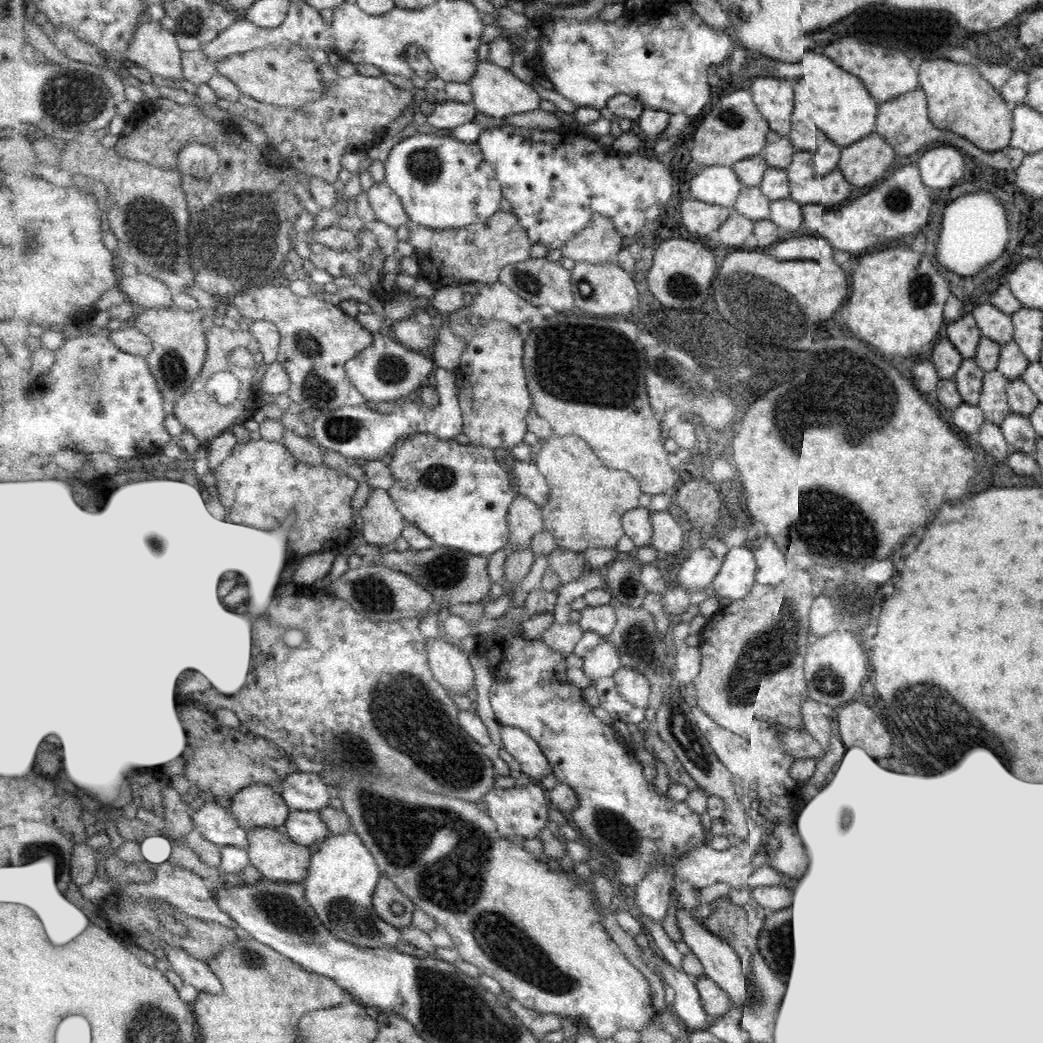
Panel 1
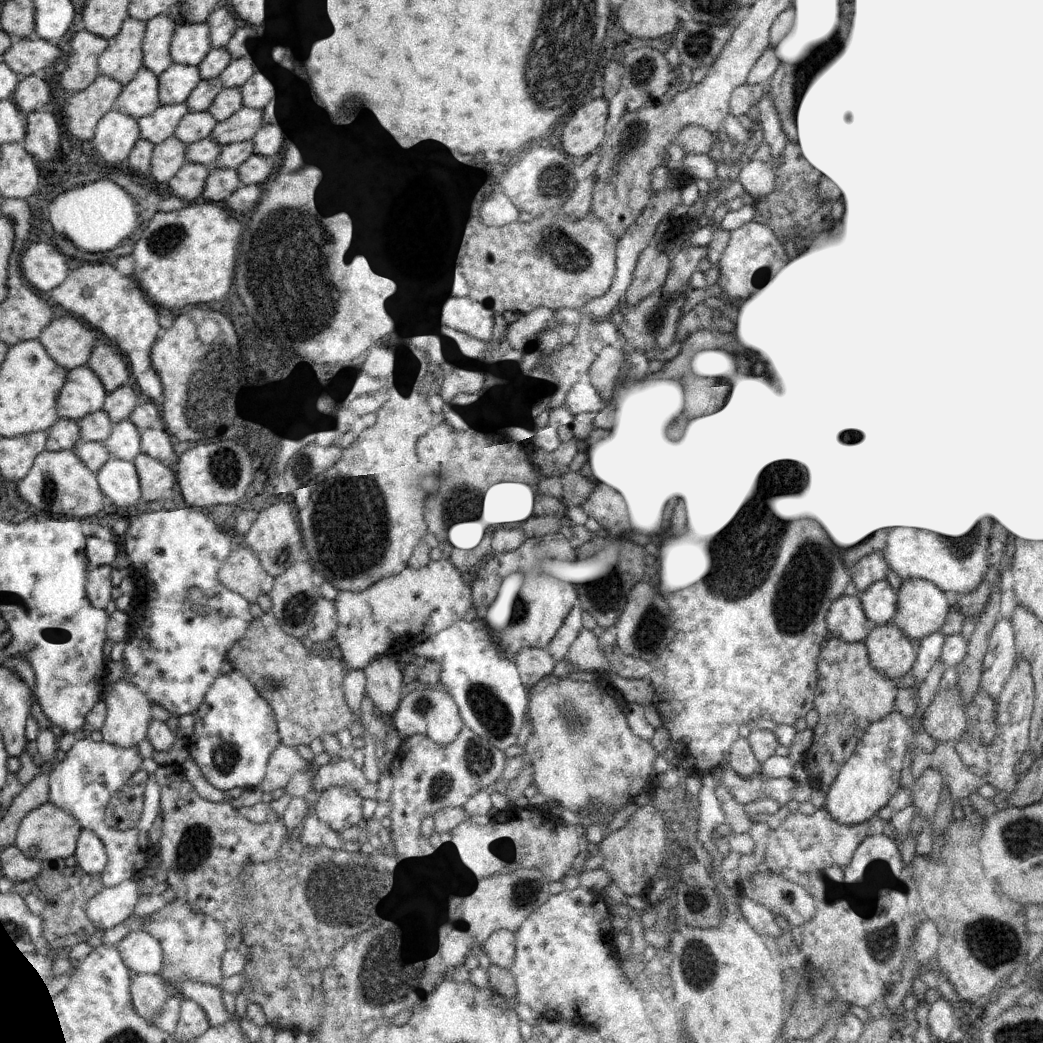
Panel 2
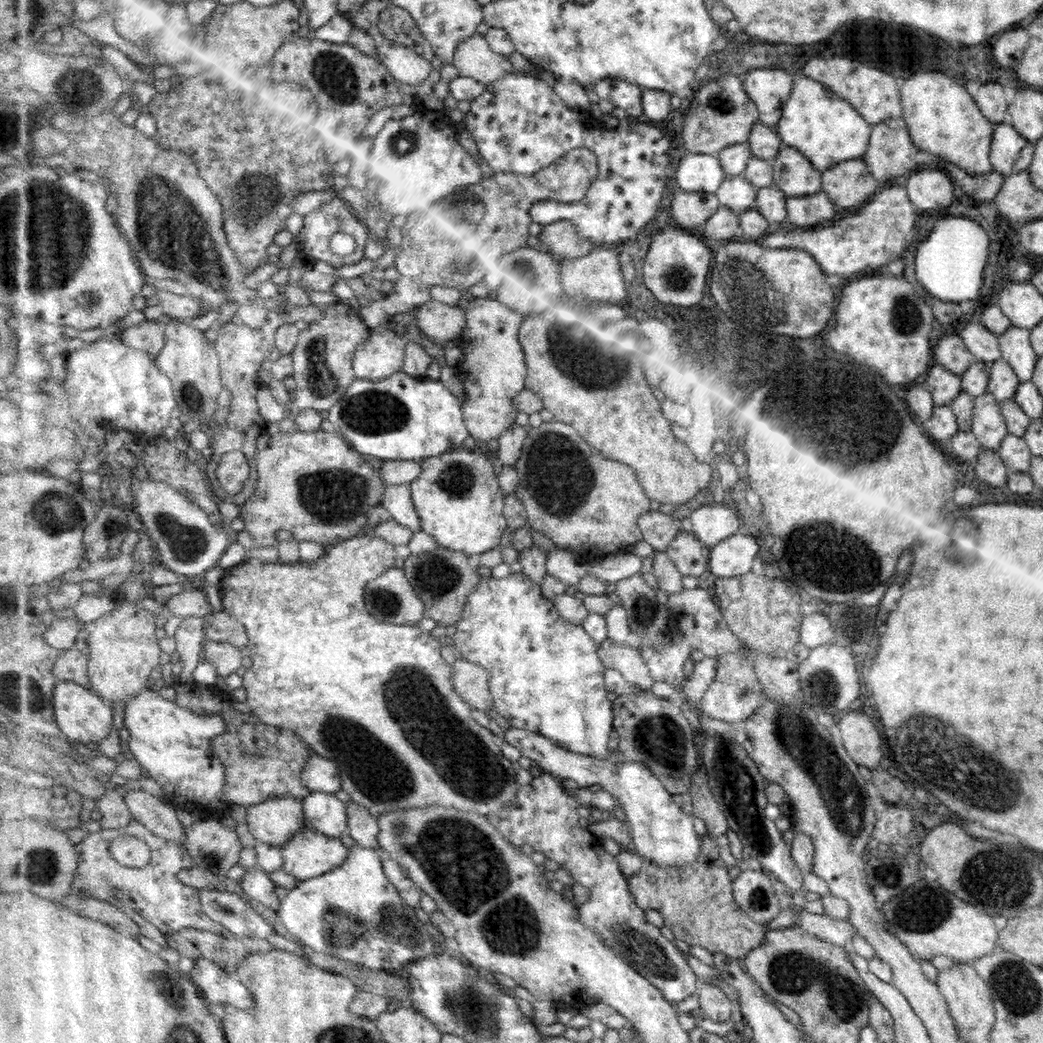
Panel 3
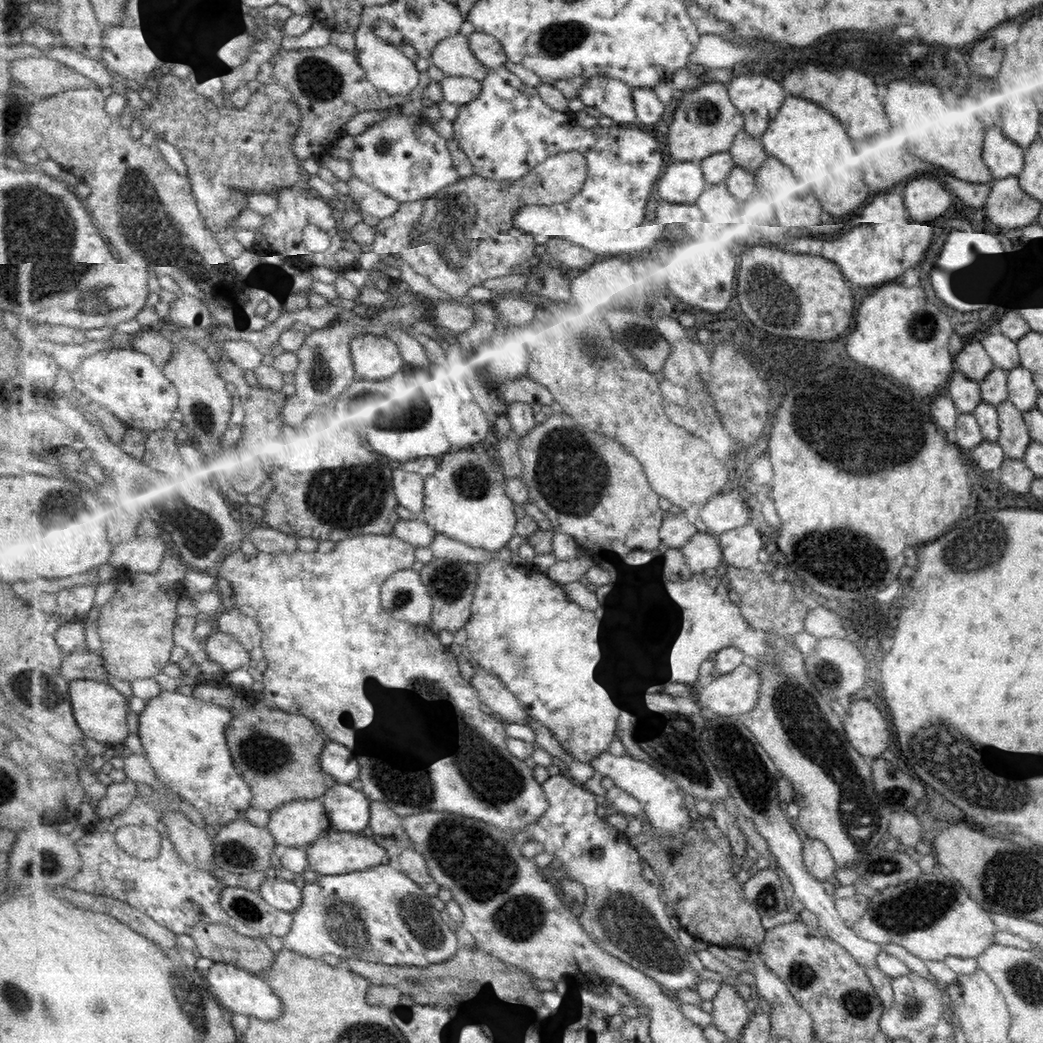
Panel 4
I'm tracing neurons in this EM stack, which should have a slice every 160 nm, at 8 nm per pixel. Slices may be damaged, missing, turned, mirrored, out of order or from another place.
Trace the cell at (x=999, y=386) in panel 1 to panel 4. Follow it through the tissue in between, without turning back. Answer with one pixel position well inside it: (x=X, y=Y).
(x=1013, y=439)

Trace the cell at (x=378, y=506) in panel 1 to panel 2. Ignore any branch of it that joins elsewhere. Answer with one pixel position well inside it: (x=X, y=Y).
(x=584, y=653)

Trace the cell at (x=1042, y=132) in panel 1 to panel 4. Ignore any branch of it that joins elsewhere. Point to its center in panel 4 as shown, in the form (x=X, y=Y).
(x=1003, y=160)

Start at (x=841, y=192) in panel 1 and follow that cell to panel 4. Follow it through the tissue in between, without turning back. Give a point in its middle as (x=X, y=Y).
(x=793, y=216)

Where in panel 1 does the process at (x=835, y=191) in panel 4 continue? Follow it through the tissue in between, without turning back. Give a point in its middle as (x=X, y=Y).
(x=865, y=163)

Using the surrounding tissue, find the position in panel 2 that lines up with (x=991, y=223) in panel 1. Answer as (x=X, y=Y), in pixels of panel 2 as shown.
(x=70, y=198)

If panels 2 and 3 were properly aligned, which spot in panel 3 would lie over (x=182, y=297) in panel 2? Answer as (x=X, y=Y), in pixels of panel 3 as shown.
(x=851, y=299)

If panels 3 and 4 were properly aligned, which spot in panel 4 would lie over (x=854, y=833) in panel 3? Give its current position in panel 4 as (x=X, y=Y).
(x=867, y=828)

